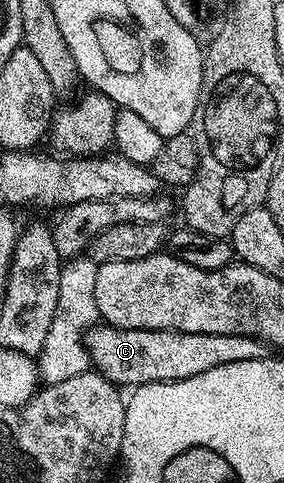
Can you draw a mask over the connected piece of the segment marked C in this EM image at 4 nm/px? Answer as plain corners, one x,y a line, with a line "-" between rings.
94,325
92,327
89,328
88,332
87,332
87,336
86,336
86,346
88,347
89,349
89,355
90,355
90,358
92,359
92,362
94,364
96,364
96,366
98,368
100,368
100,370
105,374
105,376
111,380
113,380
114,383
118,384
118,385
126,385
125,383
137,383
137,384
133,384
133,385
151,385
151,384
154,384
154,383
151,383
153,382
155,379
185,379
185,380
188,380
190,377
193,377
193,376
189,376
188,375
193,375
196,373
196,371
205,371
208,369
208,367
213,367
216,365
216,363
229,363
232,361
232,359
238,359
237,361
244,361
246,359
259,359
259,358
262,358
262,356
264,356
266,354
266,351
267,351
267,347
266,347
266,344
262,343
260,339
255,339
253,338
252,335
239,335
239,334
236,334
228,329
178,329
176,326
170,326
170,327
122,327
120,325
108,325
109,327
100,327
100,325

